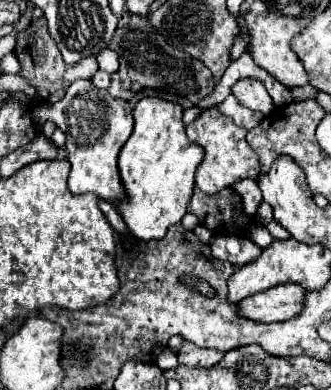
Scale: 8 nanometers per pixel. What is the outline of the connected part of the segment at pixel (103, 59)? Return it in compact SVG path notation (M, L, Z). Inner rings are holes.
M104 49L100 55L96 55L96 59L98 59L98 65L100 65L102 71L116 73L120 69L120 57L112 49Z

